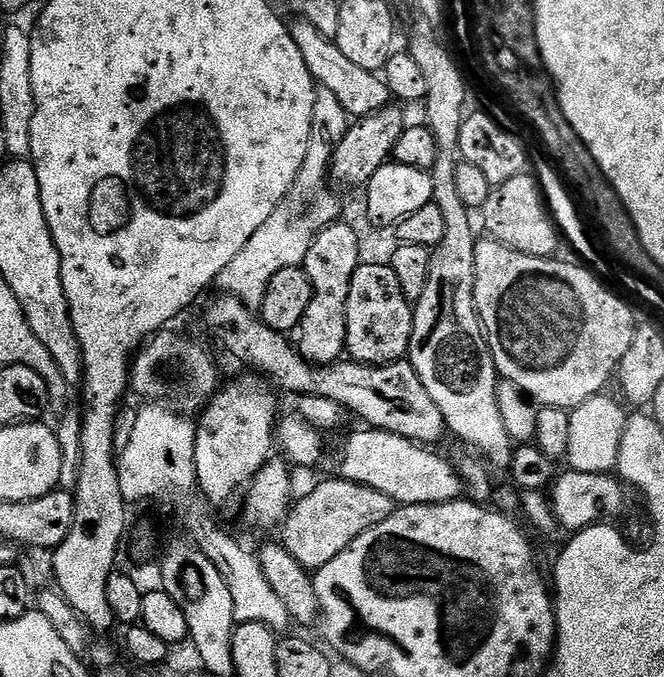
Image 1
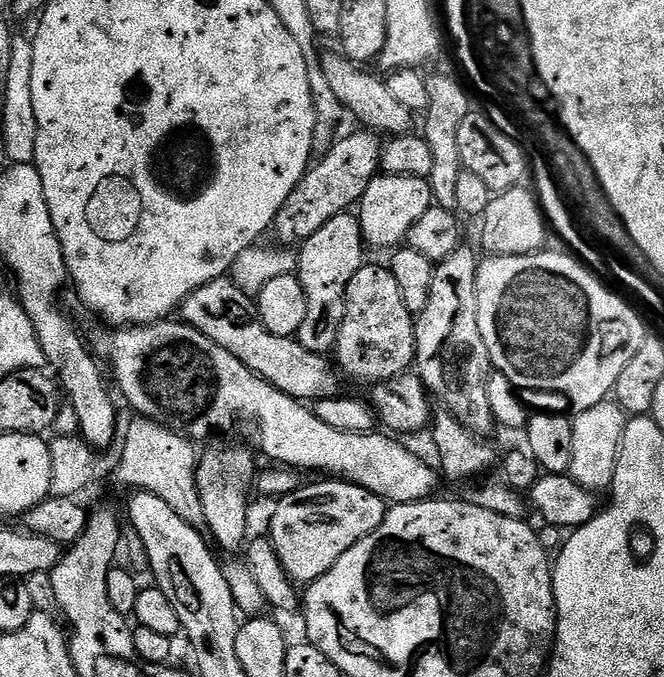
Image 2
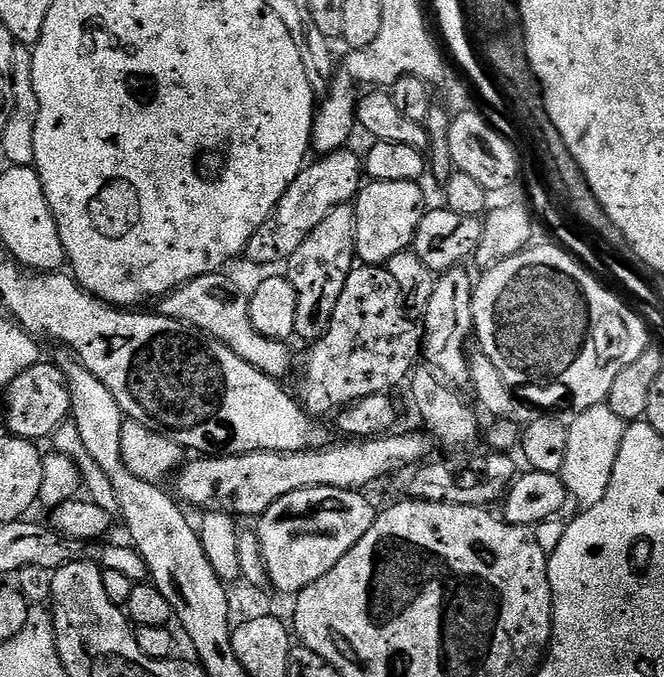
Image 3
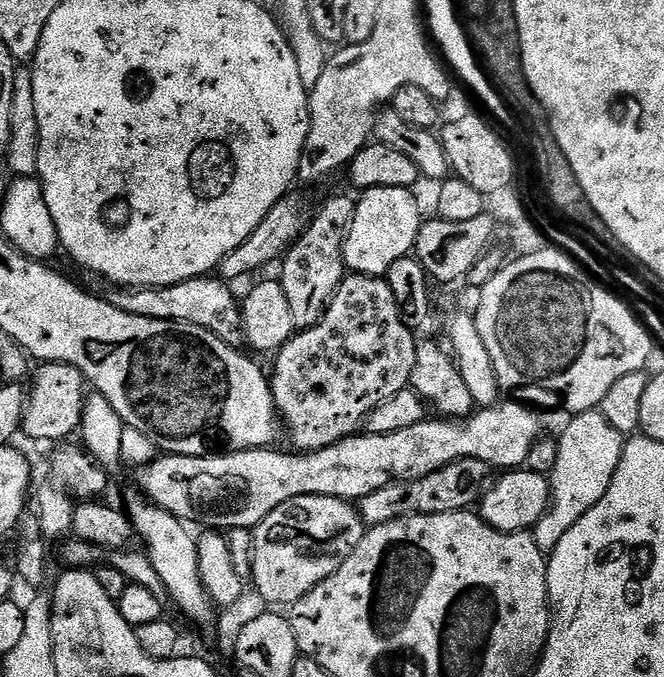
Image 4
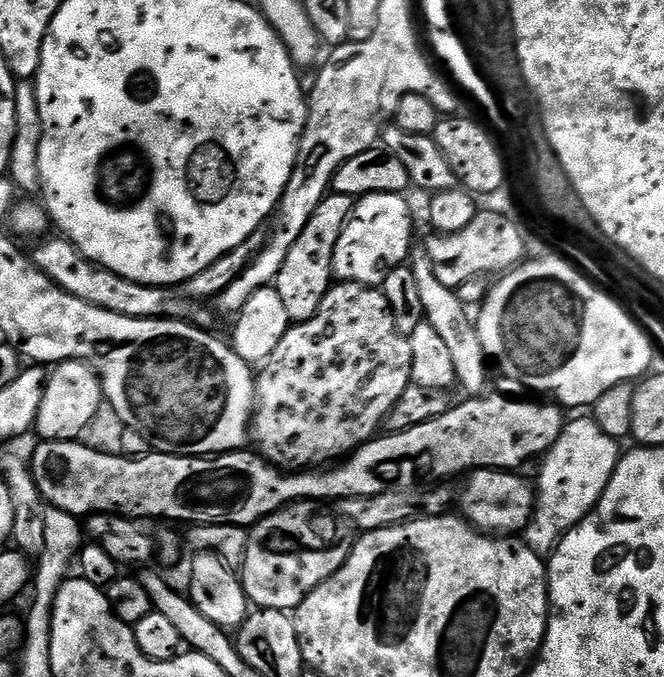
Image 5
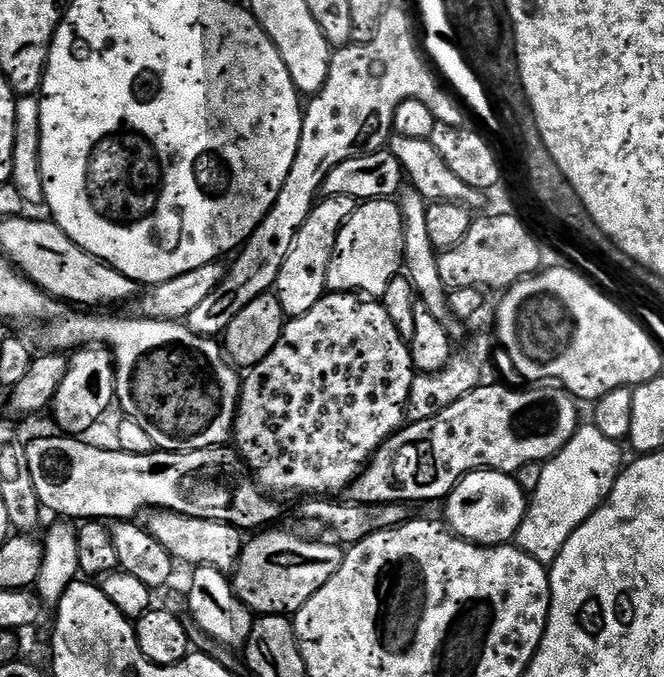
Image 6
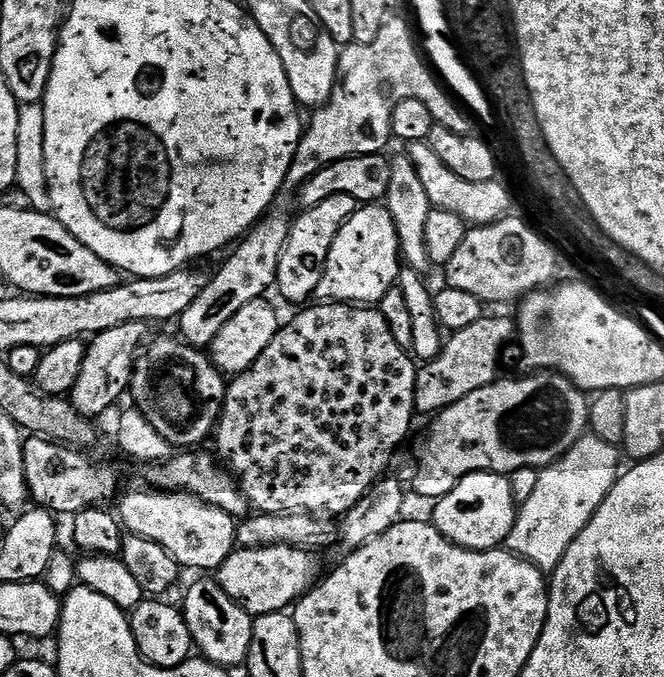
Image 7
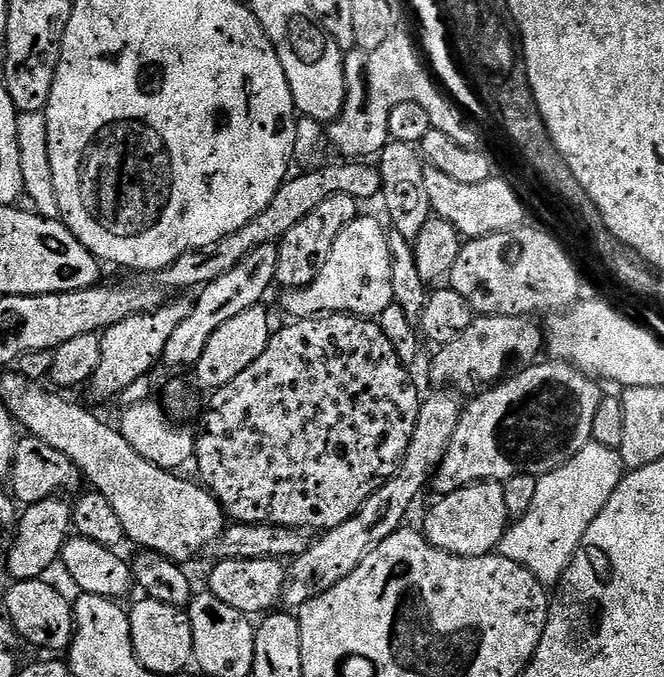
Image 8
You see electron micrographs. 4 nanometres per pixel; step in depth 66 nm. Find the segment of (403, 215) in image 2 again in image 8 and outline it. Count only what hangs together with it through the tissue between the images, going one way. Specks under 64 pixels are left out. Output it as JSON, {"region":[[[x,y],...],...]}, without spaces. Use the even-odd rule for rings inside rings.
{"region":[[[357,215],[356,219],[345,224],[344,229],[334,238],[334,250],[330,250],[330,258],[326,258],[326,266],[305,288],[294,288],[283,293],[284,308],[289,317],[307,320],[310,316],[319,316],[326,312],[349,312],[351,316],[378,318],[386,306],[394,303],[390,286],[390,246],[388,245],[389,229],[383,228],[372,216]]]}

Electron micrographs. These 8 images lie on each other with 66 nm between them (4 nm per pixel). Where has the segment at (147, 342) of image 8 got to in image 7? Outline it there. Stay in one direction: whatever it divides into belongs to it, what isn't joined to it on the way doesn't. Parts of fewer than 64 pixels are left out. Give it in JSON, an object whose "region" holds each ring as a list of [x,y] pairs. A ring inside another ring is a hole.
{"region":[[[123,324],[114,326],[114,330],[97,332],[86,344],[86,358],[82,362],[82,374],[78,374],[78,380],[74,382],[70,399],[74,410],[78,414],[89,418],[97,418],[107,408],[112,408],[120,400],[120,395],[129,391],[132,383],[132,372],[135,368],[138,357],[142,352],[144,339],[147,341],[149,325]]]}

